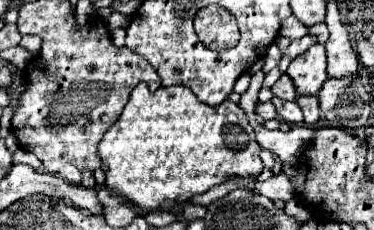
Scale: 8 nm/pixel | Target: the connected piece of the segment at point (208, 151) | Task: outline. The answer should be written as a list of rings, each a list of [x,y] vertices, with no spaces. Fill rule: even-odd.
[[[139,84],[119,120],[99,142],[99,156],[103,160],[101,168],[107,176],[105,184],[143,210],[165,208],[171,202],[183,204],[191,196],[203,194],[229,178],[255,178],[263,172],[259,152],[261,146],[255,140],[255,132],[249,126],[245,112],[235,102],[225,100],[221,106],[209,106],[199,102],[187,86],[161,86],[151,94],[147,84]]]

